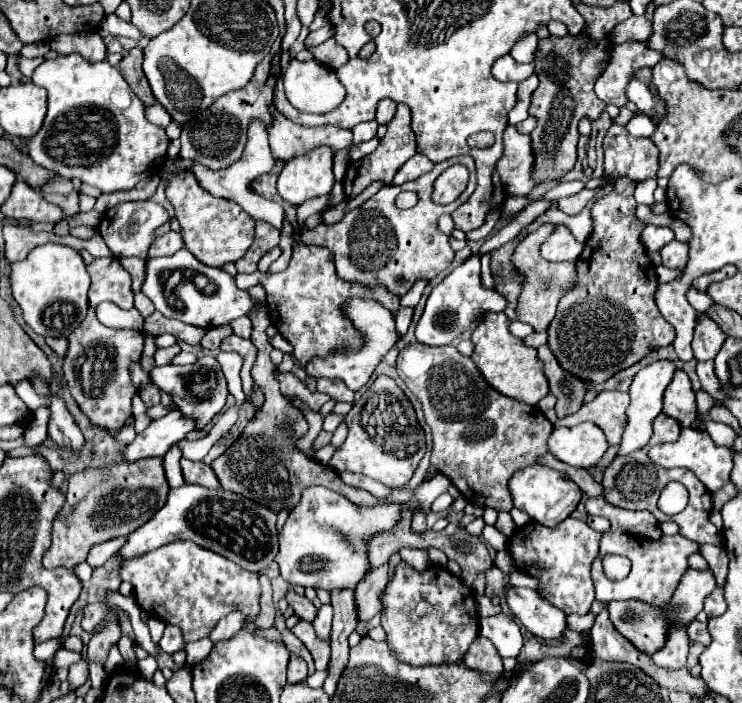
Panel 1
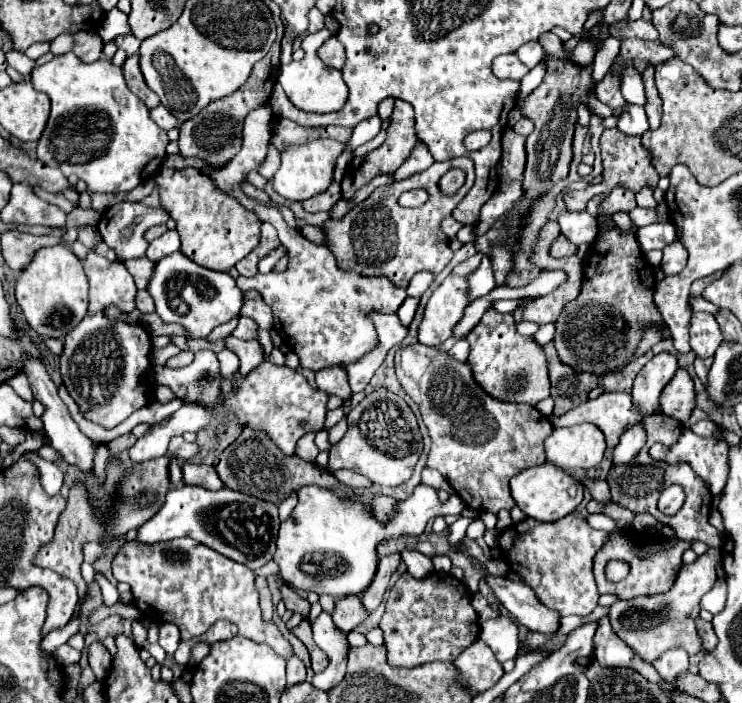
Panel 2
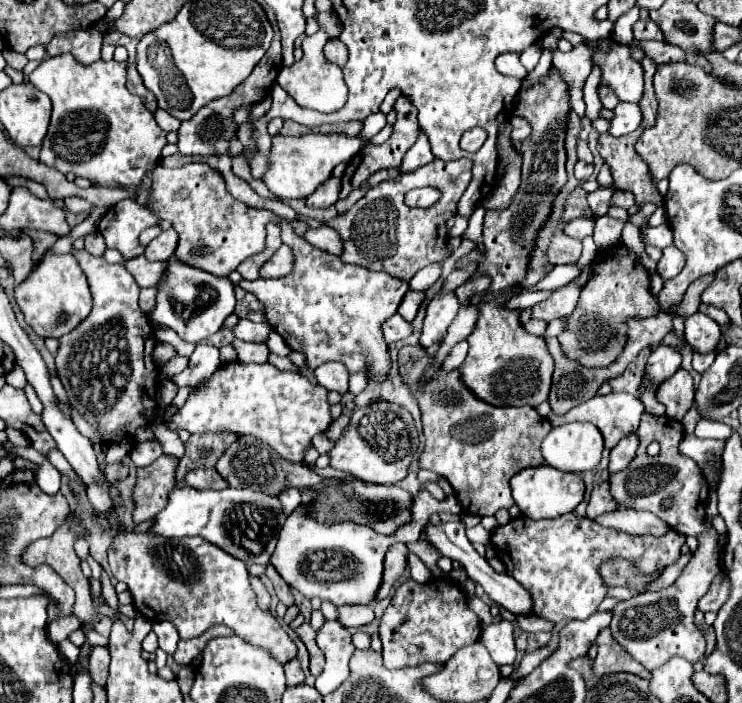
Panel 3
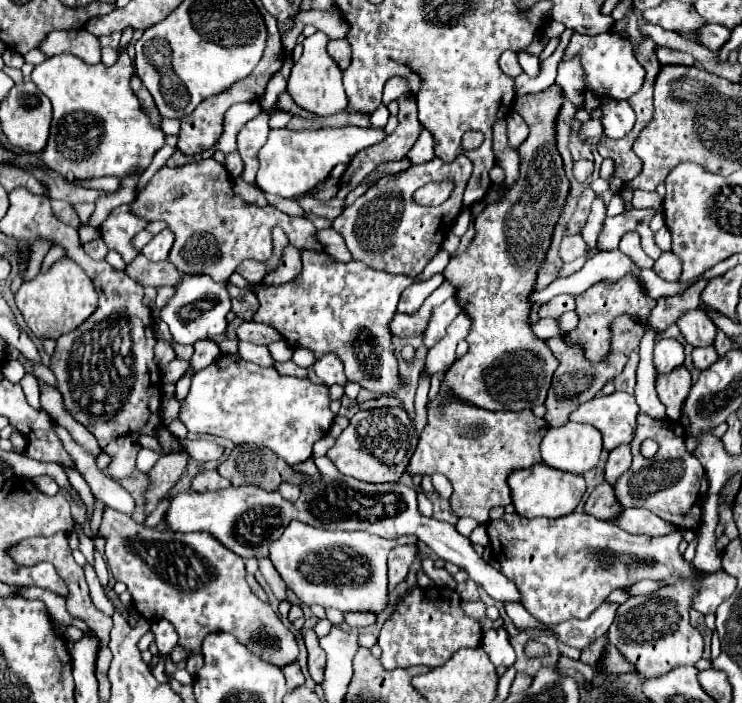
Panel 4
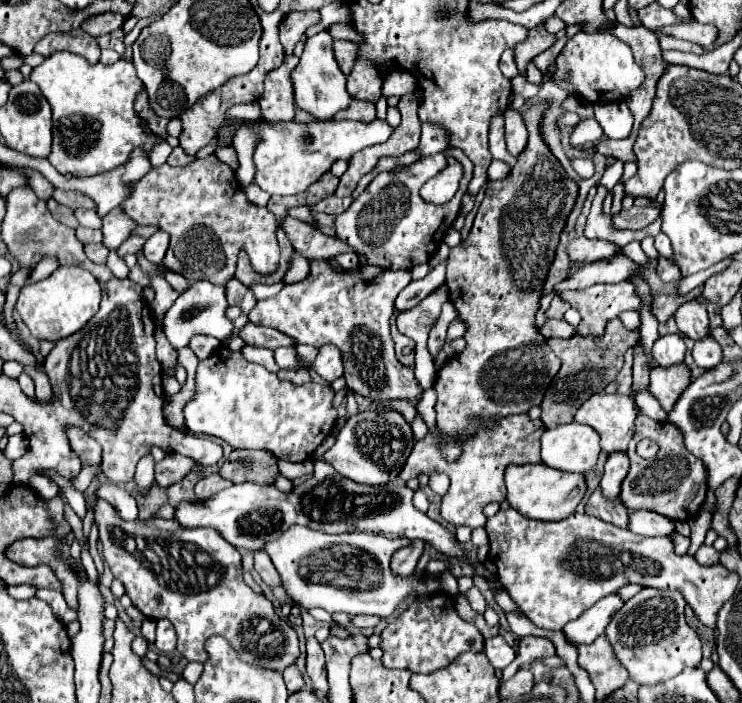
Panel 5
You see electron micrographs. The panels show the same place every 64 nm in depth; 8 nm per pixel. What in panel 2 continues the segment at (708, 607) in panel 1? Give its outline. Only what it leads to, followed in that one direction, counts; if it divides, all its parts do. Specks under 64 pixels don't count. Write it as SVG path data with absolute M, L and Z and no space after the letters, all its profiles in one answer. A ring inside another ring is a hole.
M718 578L714 588L702 598L702 610L708 610L712 614L718 614L724 610L724 604L726 604L726 580L724 578Z

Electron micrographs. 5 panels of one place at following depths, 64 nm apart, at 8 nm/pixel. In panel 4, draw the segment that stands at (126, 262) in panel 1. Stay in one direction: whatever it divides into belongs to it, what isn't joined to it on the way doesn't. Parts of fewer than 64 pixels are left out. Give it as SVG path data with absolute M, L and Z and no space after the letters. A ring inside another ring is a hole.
M138 254L126 266L126 274L142 286L154 286L154 288L158 288L158 286L176 286L180 282L180 272L170 260L150 262L150 260L146 260L144 254Z

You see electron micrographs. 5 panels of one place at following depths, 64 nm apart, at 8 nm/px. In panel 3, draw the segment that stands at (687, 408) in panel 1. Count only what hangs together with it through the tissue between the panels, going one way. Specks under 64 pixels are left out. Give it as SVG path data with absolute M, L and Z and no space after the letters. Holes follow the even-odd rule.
M680 368L674 376L664 380L656 392L656 398L666 406L666 416L682 420L694 404L694 382L692 376Z

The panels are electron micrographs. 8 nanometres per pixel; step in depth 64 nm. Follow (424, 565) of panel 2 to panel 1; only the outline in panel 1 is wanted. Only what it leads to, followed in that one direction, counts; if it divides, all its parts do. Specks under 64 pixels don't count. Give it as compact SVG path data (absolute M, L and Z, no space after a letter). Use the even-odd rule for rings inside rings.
M402 548L399 552L401 559L410 564L415 570L426 570L430 566L428 552L417 548Z

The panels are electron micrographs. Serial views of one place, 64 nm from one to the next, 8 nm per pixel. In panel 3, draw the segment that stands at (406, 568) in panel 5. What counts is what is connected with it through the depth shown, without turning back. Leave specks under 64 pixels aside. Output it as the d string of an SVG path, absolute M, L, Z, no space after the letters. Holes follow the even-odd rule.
M392 544L392 548L386 552L386 556L384 556L384 582L380 586L380 592L376 594L376 602L384 600L388 596L396 578L404 572L406 552L408 552L408 548L404 544Z

